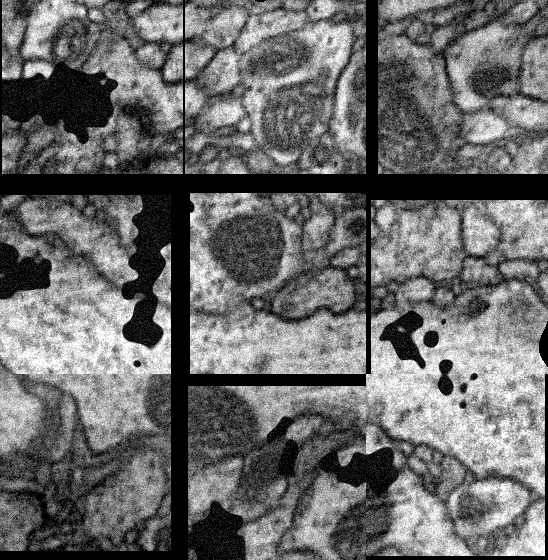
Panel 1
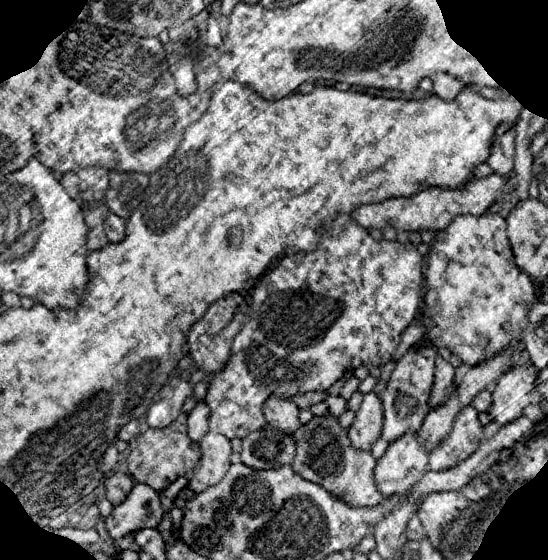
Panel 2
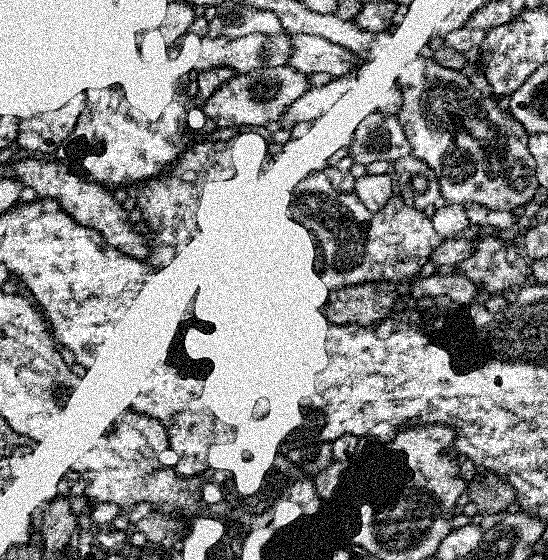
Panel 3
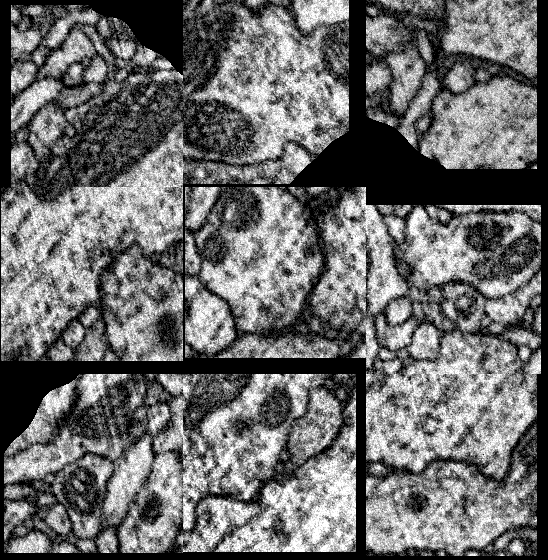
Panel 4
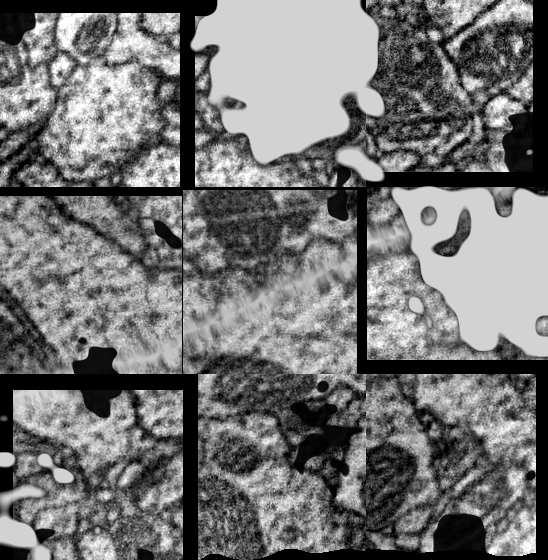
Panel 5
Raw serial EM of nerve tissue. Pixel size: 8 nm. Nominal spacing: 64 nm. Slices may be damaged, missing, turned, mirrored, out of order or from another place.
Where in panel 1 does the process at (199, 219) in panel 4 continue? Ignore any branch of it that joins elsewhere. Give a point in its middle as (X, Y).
(160, 23)

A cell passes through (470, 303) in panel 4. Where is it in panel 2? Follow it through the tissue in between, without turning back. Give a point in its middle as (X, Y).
(267, 449)

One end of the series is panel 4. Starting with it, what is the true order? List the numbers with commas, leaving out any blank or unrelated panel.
4, 3, 2, 5, 1

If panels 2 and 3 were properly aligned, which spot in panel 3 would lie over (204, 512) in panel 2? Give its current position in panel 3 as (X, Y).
(500, 189)

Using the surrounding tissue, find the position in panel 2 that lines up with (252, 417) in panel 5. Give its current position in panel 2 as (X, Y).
(163, 155)

